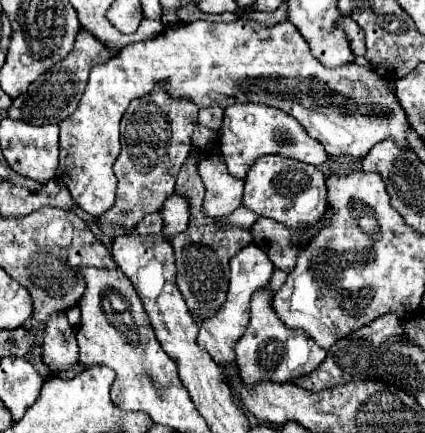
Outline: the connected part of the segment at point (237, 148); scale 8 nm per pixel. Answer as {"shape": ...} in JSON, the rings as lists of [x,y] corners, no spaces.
{"shape":[[[235,103],[225,107],[225,117],[223,117],[223,125],[219,127],[219,133],[221,133],[219,151],[227,163],[227,169],[231,171],[231,175],[239,175],[239,177],[245,177],[251,163],[255,163],[259,155],[267,155],[267,153],[291,157],[317,167],[325,163],[329,157],[323,145],[313,137],[309,137],[295,117],[277,111],[275,107],[267,107],[259,103]]]}

